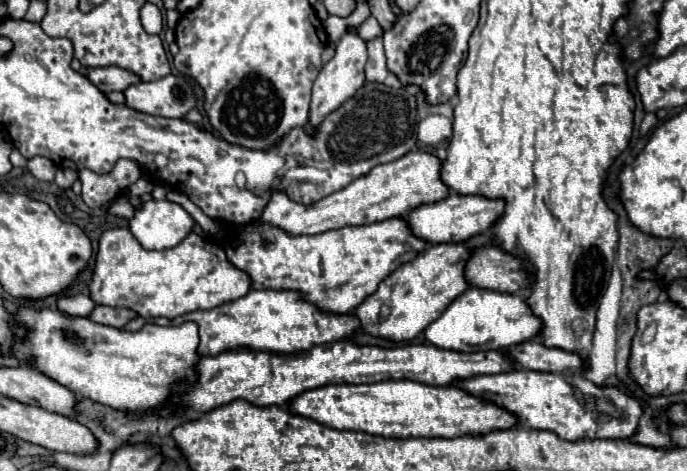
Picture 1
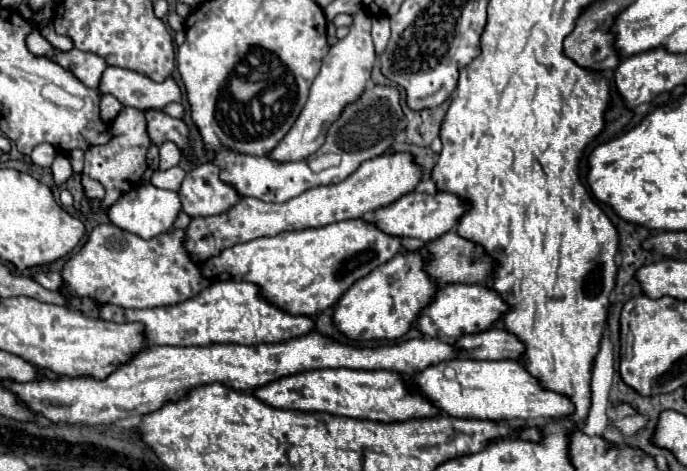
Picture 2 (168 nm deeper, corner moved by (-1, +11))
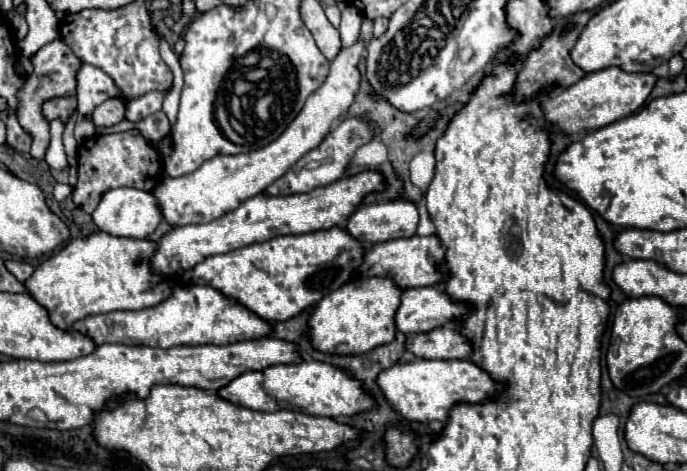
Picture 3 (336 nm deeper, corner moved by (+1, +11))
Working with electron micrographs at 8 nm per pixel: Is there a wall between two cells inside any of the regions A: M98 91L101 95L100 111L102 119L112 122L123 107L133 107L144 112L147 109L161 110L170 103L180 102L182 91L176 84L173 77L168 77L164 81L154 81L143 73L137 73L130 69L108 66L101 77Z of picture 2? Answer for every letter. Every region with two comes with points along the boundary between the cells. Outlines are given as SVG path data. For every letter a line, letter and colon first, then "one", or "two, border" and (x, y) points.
A: two, border (101, 96), (109, 92), (123, 106)

